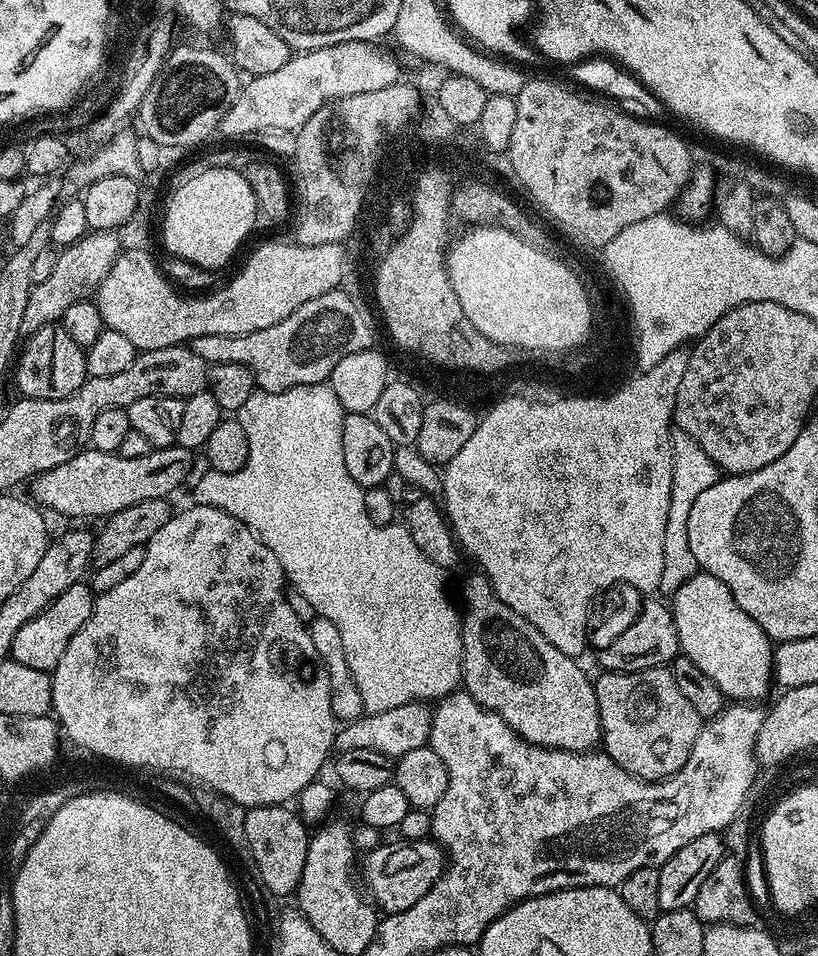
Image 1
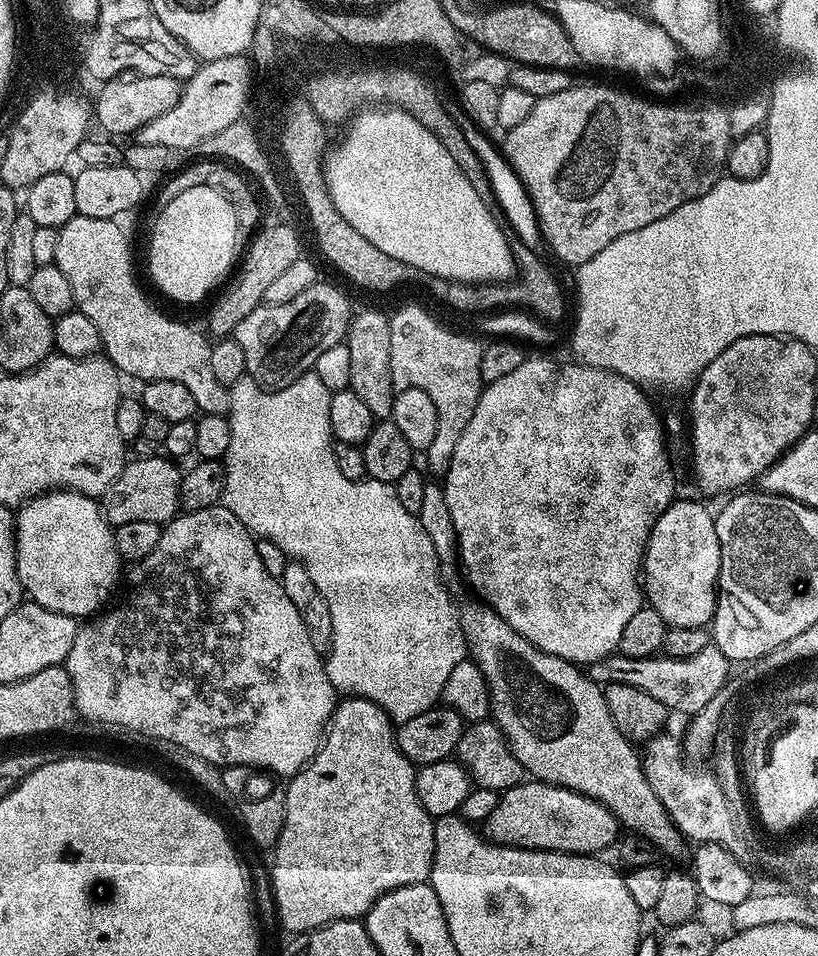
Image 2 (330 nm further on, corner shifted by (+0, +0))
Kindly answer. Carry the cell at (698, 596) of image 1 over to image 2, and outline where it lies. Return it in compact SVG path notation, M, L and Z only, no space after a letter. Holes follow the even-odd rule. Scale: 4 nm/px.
M677 499L654 522L642 565L642 591L647 603L662 614L670 628L708 628L716 613L716 593L720 578L720 543L716 517L692 500Z

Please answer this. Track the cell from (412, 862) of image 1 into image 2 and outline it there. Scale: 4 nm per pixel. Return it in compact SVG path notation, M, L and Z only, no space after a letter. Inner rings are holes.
M529 779L507 788L500 793L498 806L490 810L490 818L482 825L482 832L493 844L505 844L511 848L529 848L543 852L574 852L577 854L600 854L603 848L611 849L618 839L618 821L606 806L592 800L589 796L578 794L569 788L559 788L553 784L544 784L540 780Z

